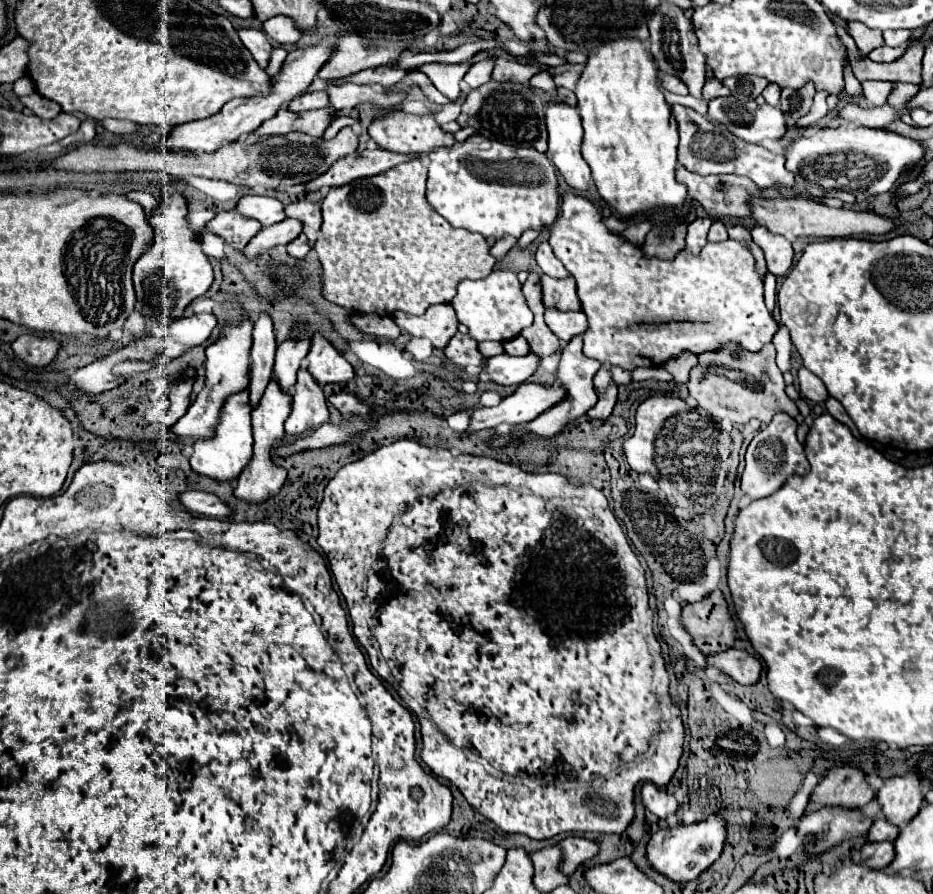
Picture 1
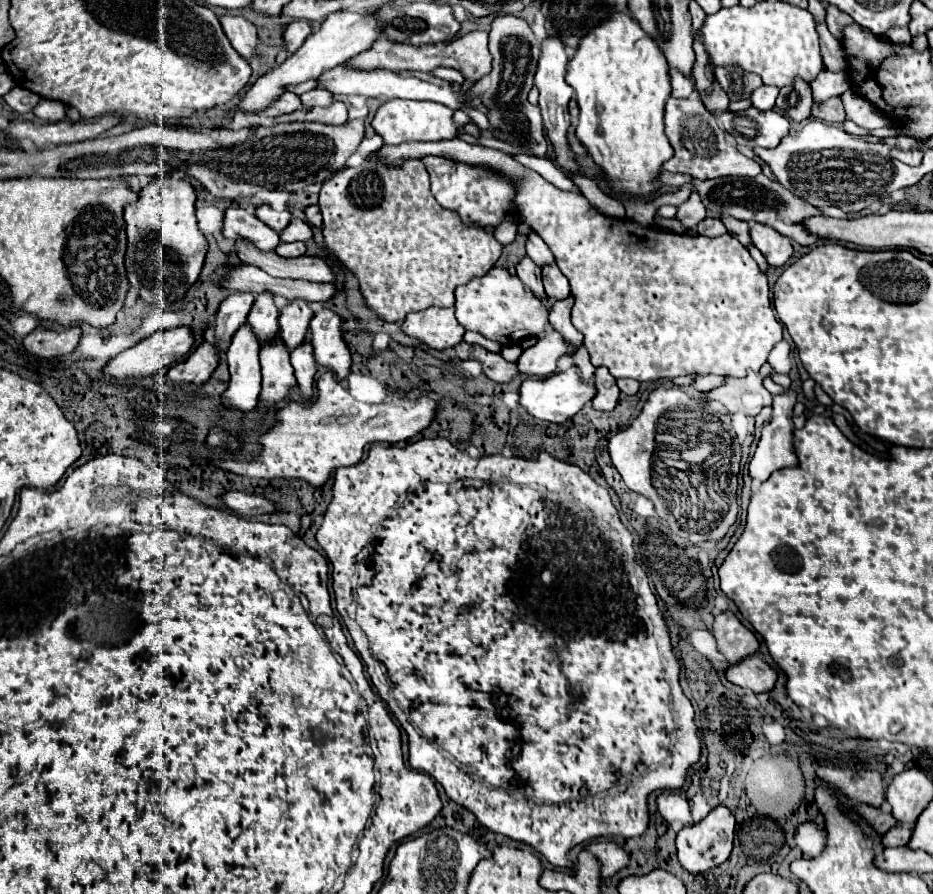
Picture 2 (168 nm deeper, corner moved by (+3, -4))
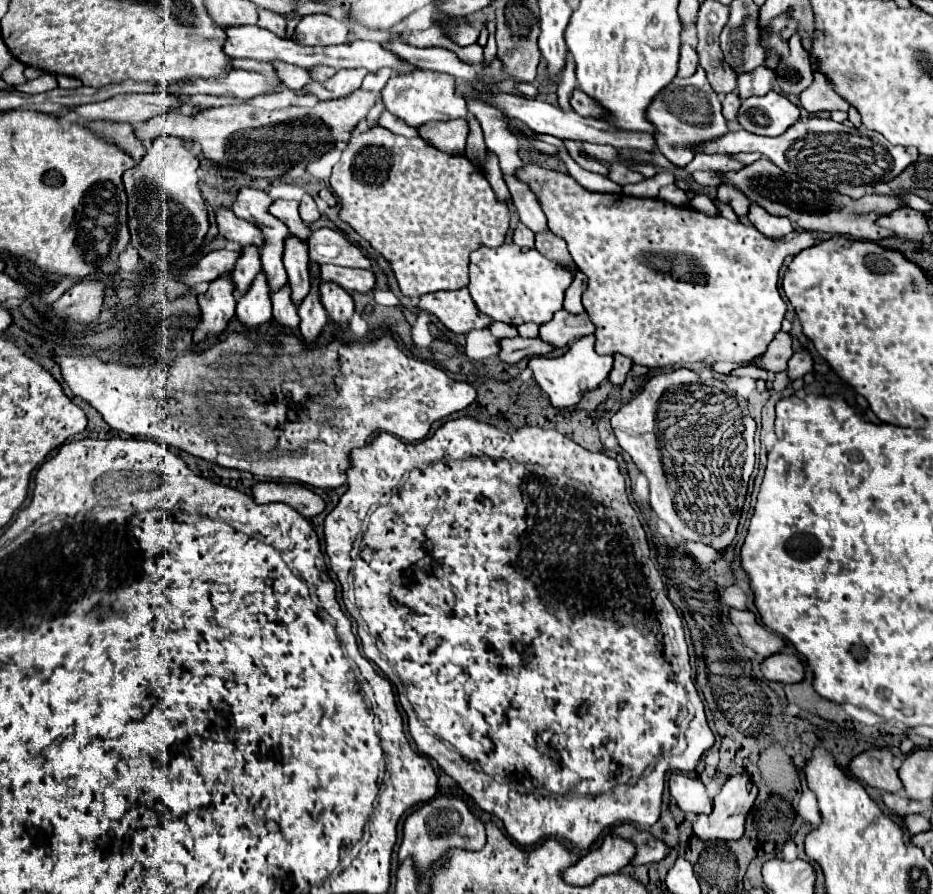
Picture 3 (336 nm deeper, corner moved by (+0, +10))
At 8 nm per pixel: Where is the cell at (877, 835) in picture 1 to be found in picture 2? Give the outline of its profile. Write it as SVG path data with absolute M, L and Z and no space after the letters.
M892 826L884 836L882 844L884 846L906 846L906 840L910 840L910 830L904 826Z

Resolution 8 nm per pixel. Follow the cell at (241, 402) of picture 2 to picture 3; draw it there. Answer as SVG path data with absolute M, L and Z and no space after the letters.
M265 272L257 274L249 290L237 302L237 318L245 326L257 330L263 322L271 322L271 290Z

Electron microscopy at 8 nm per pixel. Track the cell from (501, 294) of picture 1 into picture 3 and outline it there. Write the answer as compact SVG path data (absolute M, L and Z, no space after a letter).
M501 244L499 248L481 246L471 254L469 292L477 310L493 320L519 326L525 322L545 324L563 308L563 294L573 282L573 272L555 260L539 254L537 248L521 250L517 244Z

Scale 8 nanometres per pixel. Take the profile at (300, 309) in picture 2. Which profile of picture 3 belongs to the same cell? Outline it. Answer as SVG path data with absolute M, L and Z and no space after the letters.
M289 236L285 242L285 254L283 254L285 270L289 276L289 286L293 286L293 302L299 304L305 294L309 294L309 272L307 272L307 246L299 244L297 238Z

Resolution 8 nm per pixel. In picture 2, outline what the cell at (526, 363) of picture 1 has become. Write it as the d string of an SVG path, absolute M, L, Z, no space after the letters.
M550 330L538 338L538 344L524 350L522 356L516 360L516 368L520 374L526 376L550 376L556 370L556 360L566 354L570 348L558 336L558 332Z

